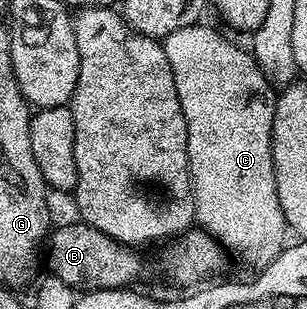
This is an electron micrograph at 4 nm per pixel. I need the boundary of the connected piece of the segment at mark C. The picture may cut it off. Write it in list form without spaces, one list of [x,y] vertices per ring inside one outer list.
[[[202,25],[185,26],[164,39],[188,128],[196,222],[229,253],[231,250],[248,265],[261,268],[281,254],[288,242],[272,160],[276,90],[249,49],[241,50],[212,27]]]

